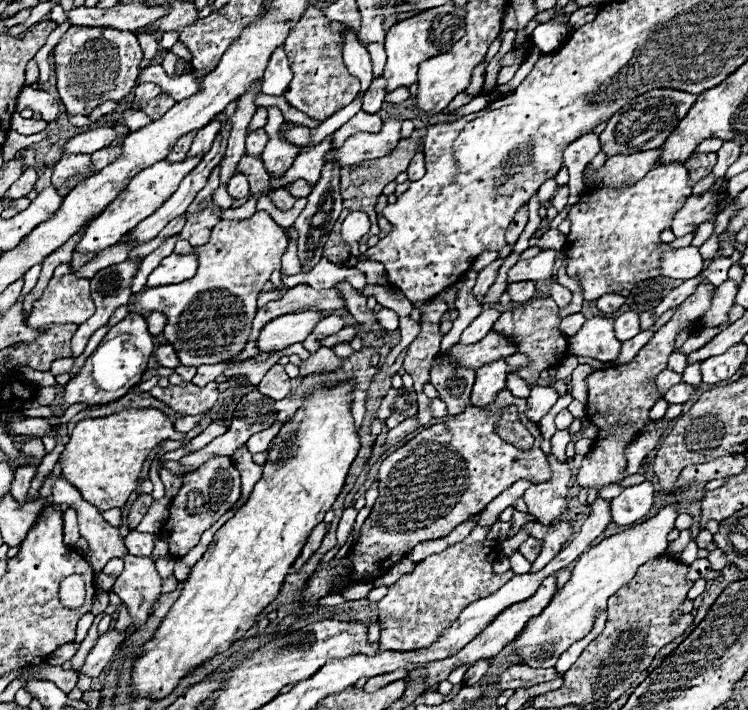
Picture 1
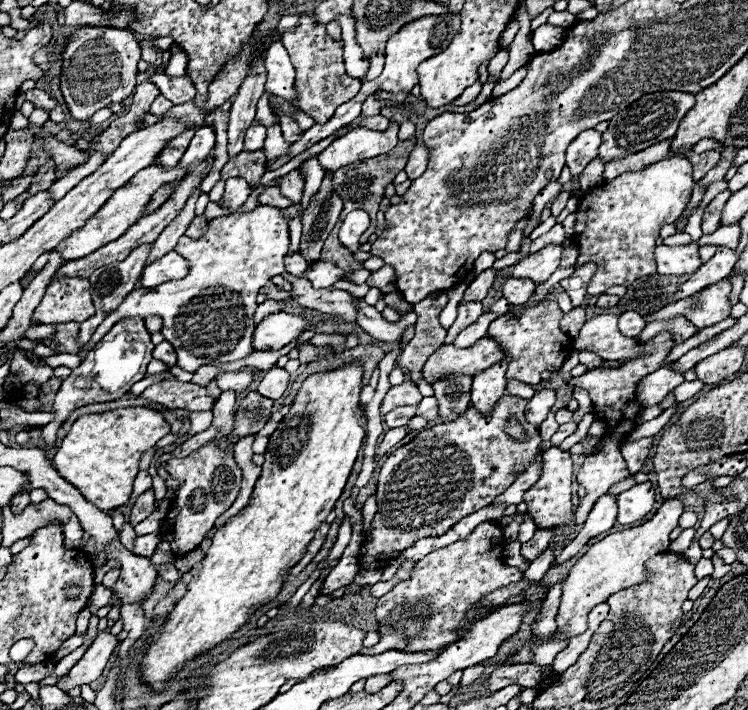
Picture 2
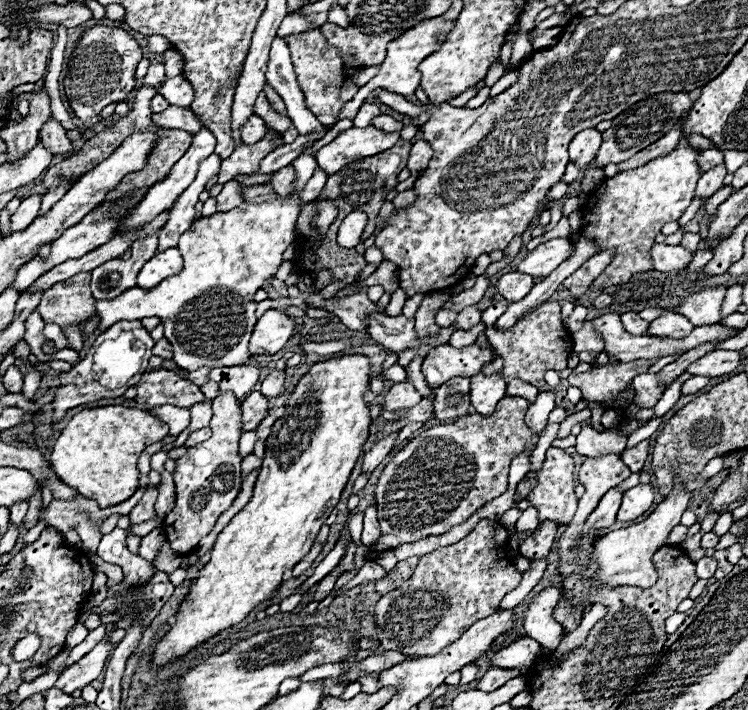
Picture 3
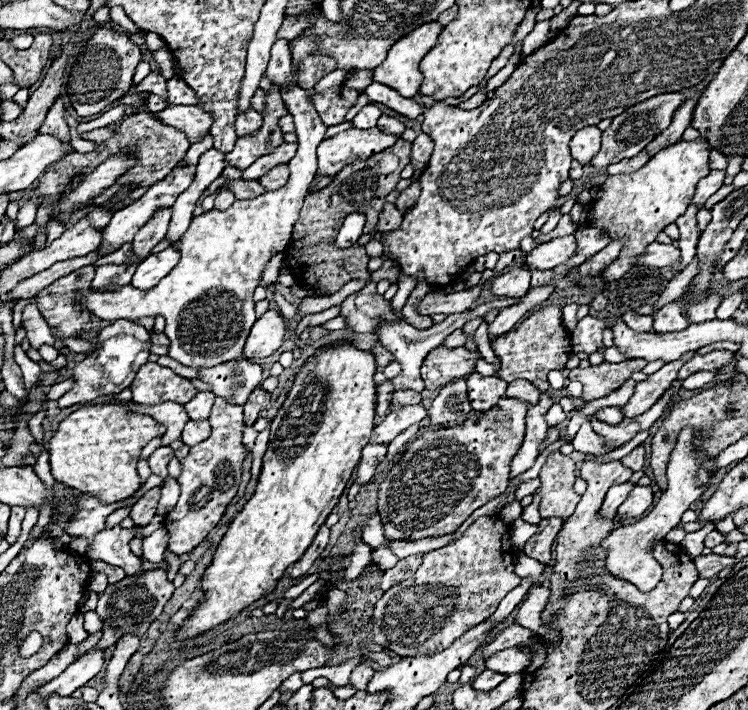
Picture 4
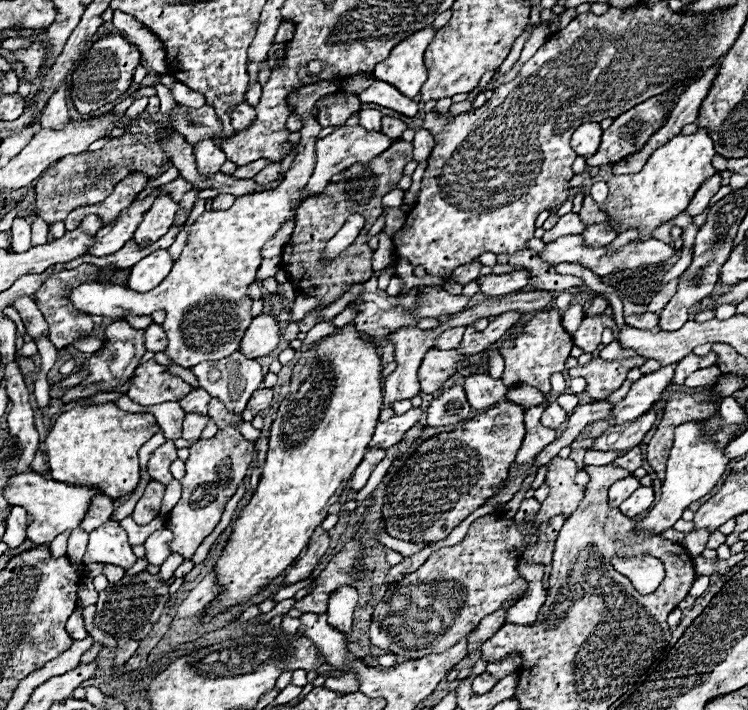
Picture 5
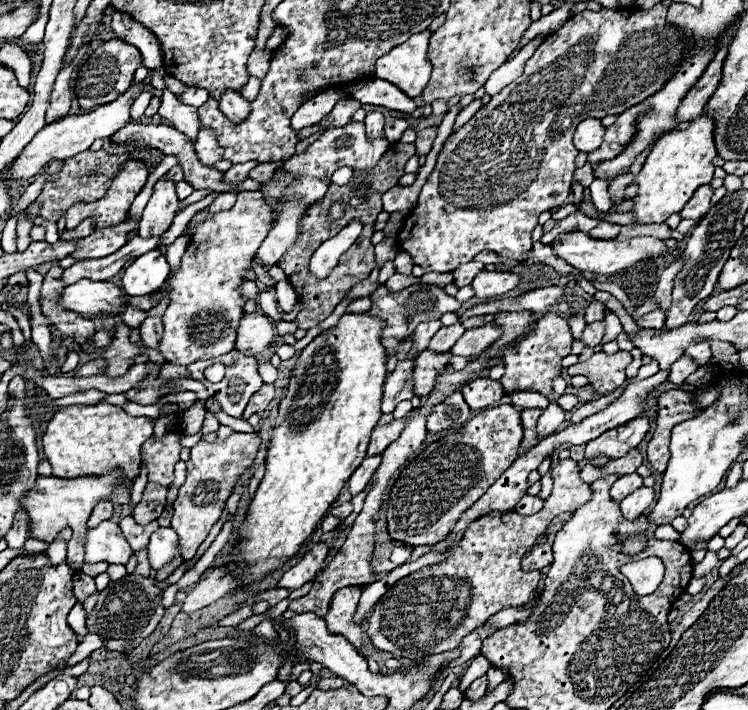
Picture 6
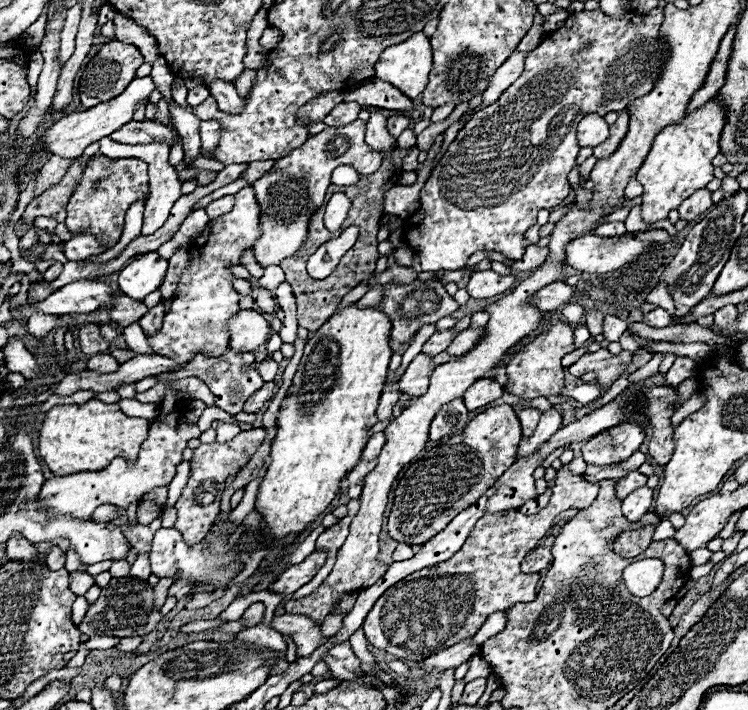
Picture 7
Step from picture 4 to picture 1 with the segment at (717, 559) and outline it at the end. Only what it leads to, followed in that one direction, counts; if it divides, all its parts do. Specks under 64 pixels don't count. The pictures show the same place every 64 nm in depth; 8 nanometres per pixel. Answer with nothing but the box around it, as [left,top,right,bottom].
[686,558,710,582]

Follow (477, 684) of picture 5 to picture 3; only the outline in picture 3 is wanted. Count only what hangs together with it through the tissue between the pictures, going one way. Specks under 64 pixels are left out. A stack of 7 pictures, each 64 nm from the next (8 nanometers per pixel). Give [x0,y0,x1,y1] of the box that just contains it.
[478,668,528,692]

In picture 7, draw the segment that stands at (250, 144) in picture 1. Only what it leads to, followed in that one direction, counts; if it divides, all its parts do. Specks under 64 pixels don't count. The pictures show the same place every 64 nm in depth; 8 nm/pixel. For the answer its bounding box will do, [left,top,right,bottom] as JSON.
[210,82,244,114]

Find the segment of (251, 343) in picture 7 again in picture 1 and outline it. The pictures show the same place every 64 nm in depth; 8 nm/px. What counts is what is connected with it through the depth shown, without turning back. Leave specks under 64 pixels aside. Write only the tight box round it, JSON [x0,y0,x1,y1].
[258,310,326,352]

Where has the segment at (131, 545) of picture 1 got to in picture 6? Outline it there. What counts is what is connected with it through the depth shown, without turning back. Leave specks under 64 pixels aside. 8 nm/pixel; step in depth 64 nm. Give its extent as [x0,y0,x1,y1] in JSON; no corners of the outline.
[148,528,180,570]

